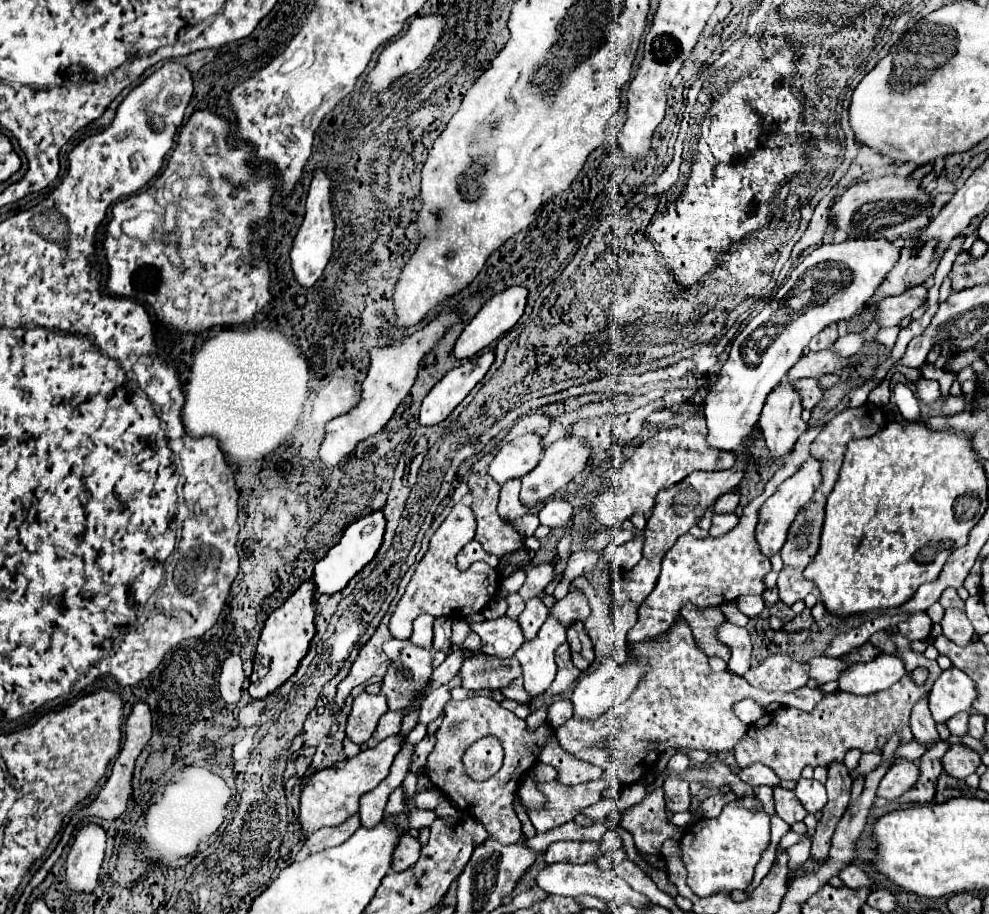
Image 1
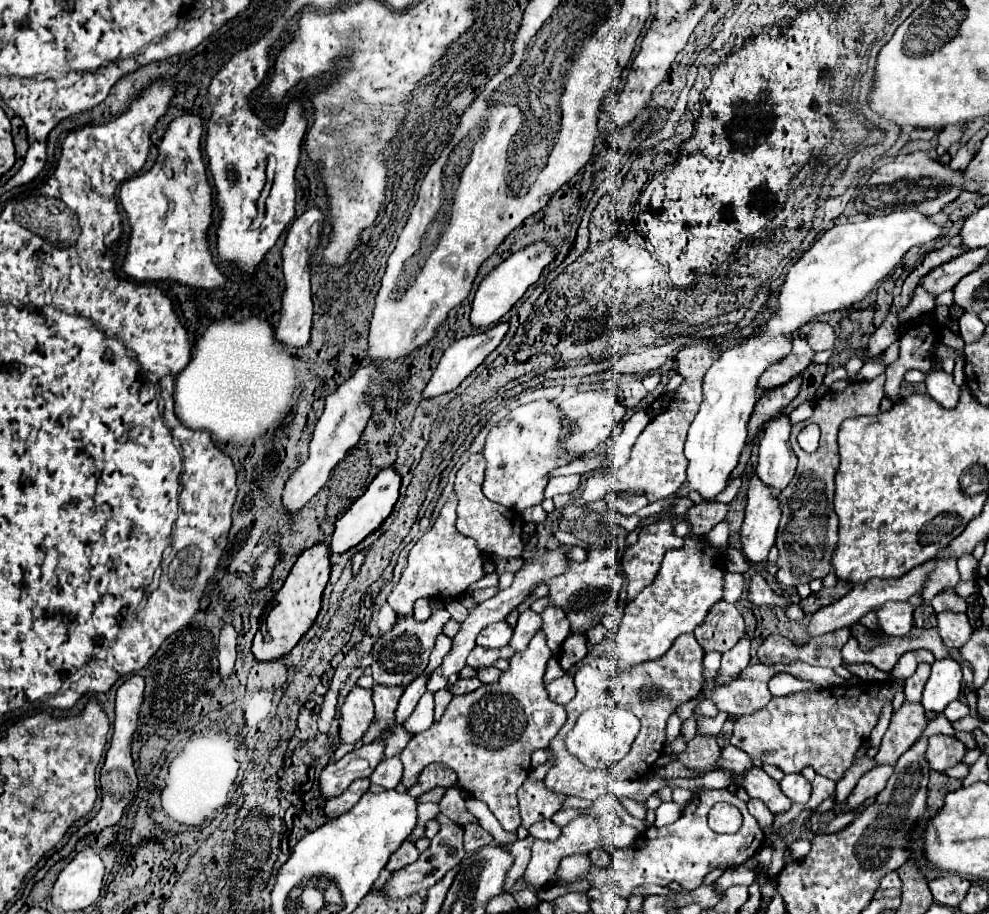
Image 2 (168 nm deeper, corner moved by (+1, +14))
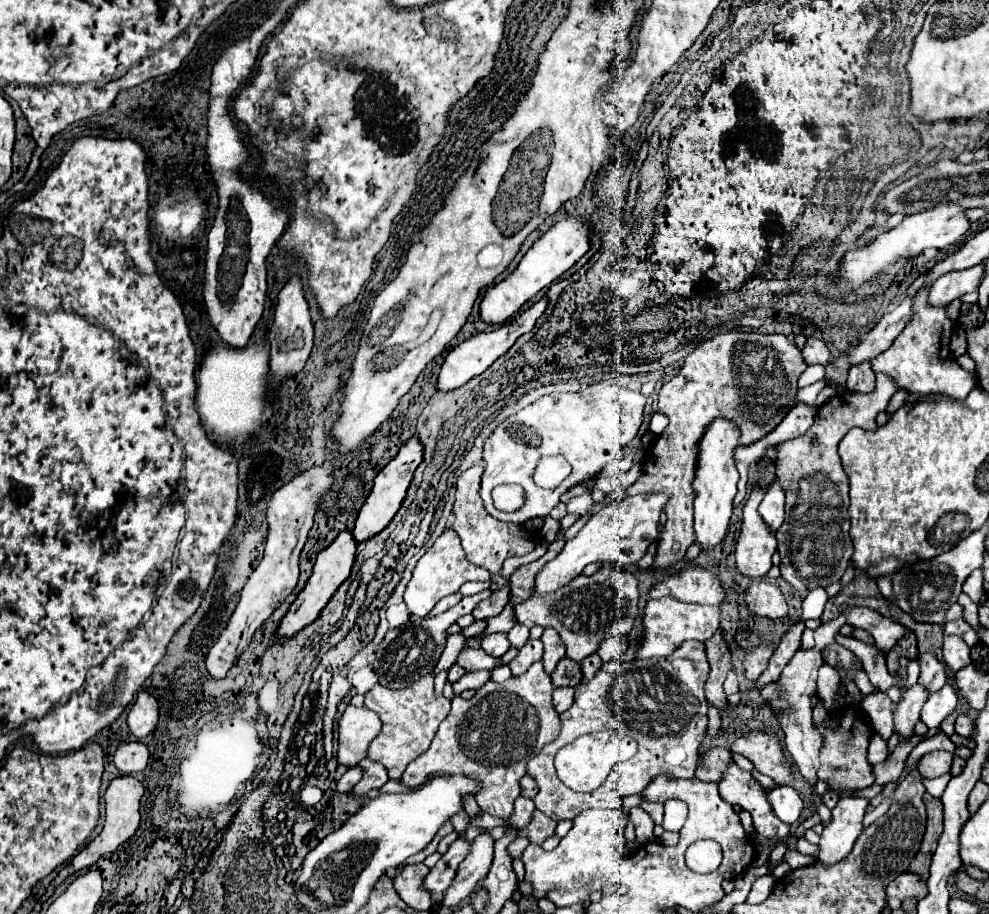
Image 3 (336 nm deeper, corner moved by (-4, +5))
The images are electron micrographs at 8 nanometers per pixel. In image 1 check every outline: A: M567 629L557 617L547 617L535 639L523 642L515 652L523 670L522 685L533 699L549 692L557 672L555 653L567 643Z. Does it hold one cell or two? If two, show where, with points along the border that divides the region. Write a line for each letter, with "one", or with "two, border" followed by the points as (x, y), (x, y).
A: one

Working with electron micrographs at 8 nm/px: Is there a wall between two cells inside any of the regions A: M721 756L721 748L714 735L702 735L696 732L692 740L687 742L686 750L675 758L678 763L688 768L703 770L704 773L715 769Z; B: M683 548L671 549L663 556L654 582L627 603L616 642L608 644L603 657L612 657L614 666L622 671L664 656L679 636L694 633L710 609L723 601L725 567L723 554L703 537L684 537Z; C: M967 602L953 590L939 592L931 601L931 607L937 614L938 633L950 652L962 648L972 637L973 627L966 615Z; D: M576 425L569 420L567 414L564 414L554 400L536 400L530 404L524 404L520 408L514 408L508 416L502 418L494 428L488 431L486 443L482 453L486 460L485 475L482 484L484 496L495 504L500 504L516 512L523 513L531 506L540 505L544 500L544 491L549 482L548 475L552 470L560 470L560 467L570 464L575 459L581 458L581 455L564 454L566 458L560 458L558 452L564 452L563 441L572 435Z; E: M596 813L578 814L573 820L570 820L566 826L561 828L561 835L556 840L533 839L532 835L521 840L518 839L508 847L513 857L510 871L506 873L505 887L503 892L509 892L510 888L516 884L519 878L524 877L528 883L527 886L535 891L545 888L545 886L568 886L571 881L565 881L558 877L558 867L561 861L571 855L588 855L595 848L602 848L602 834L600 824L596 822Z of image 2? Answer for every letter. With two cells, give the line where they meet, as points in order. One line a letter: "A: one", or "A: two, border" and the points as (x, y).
A: one
B: one
C: two, border (965, 613), (945, 609), (937, 614)
D: one
E: two, border (533, 839), (529, 848), (530, 857), (523, 875)

